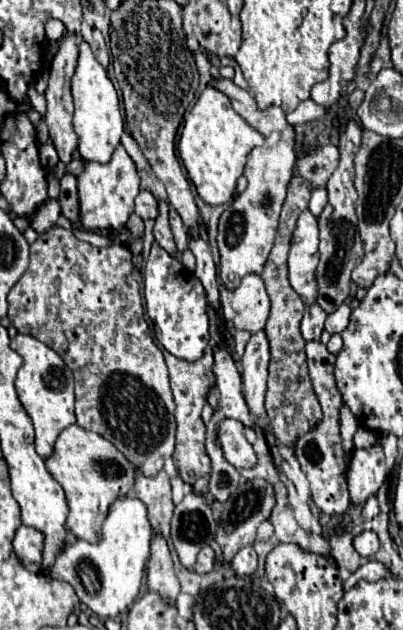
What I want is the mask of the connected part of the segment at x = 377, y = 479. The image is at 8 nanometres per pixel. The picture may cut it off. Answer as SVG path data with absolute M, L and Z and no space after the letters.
M381 444L355 450L347 472L351 502L363 504L369 496L373 496L381 488L385 476L387 470L385 470L385 456Z

